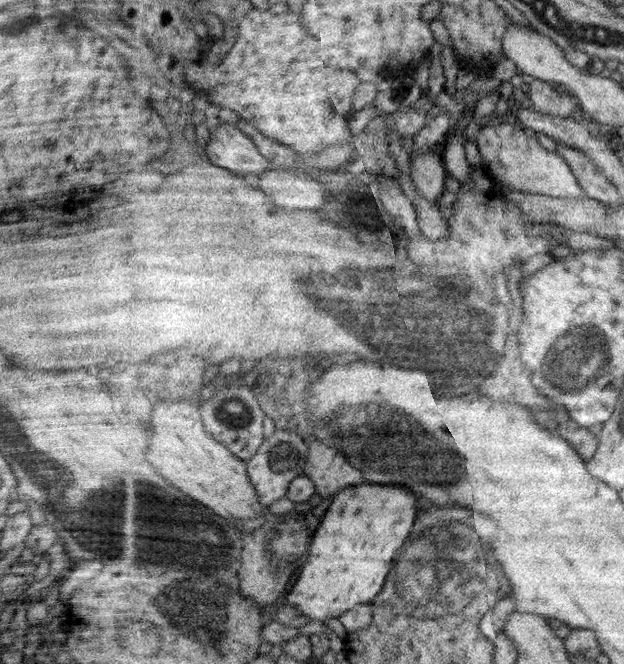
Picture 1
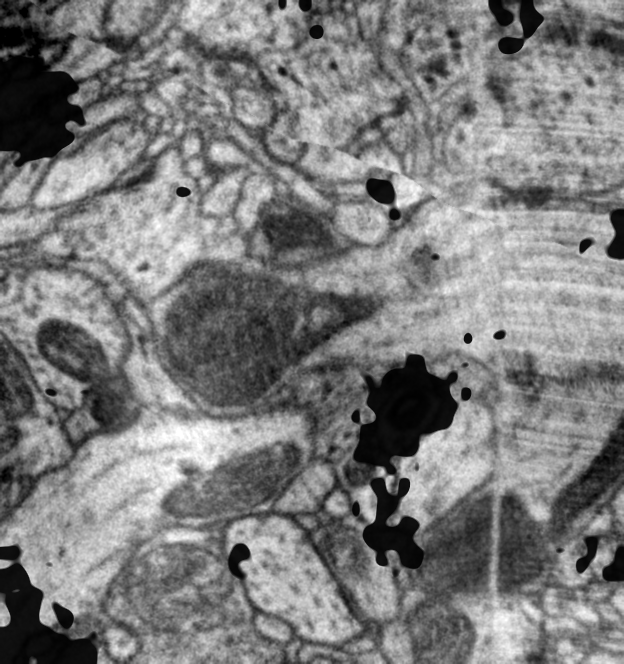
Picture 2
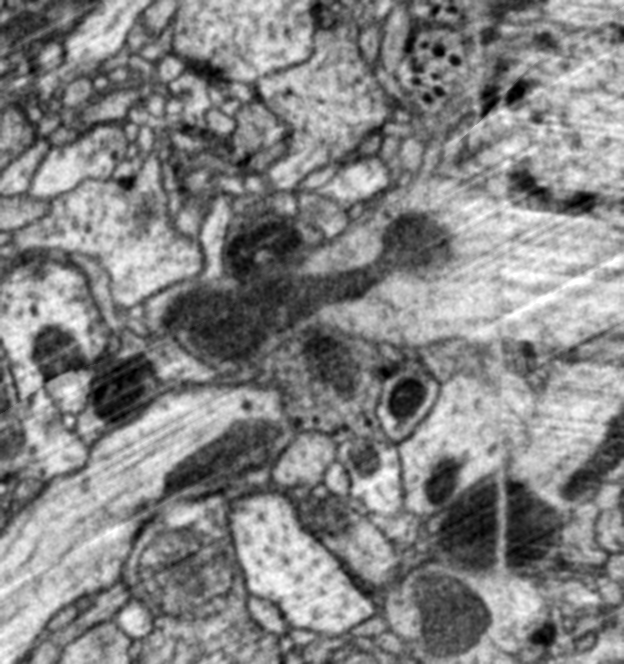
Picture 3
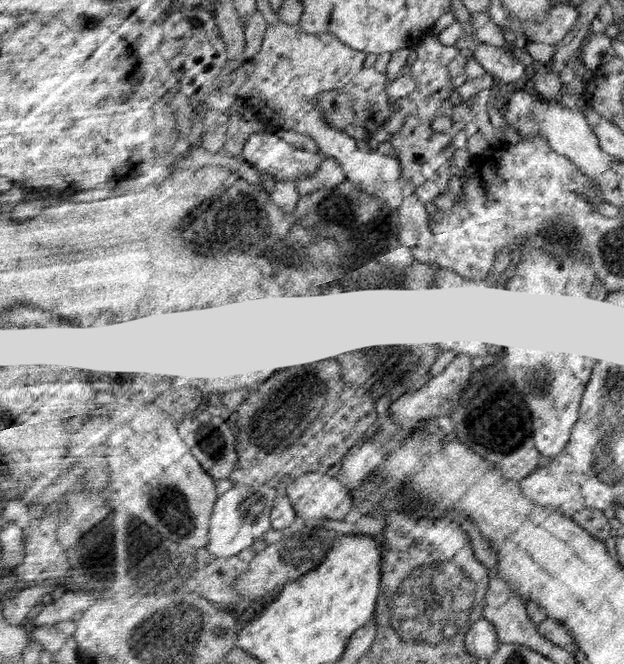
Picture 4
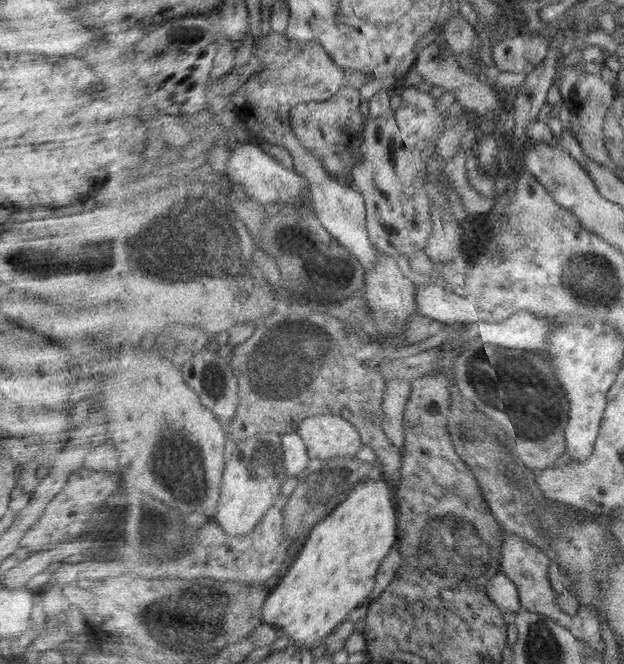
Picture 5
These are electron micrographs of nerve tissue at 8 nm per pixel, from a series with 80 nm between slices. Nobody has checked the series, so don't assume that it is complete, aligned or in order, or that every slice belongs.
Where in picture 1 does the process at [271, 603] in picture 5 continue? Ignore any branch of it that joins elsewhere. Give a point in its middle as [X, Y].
[347, 562]

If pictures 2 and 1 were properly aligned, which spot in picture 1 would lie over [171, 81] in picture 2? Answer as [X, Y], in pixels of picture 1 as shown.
[470, 85]

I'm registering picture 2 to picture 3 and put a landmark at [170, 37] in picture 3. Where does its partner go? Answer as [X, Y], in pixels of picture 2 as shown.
[162, 15]

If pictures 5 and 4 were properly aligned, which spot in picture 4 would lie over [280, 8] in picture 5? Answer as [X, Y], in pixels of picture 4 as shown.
[287, 6]

